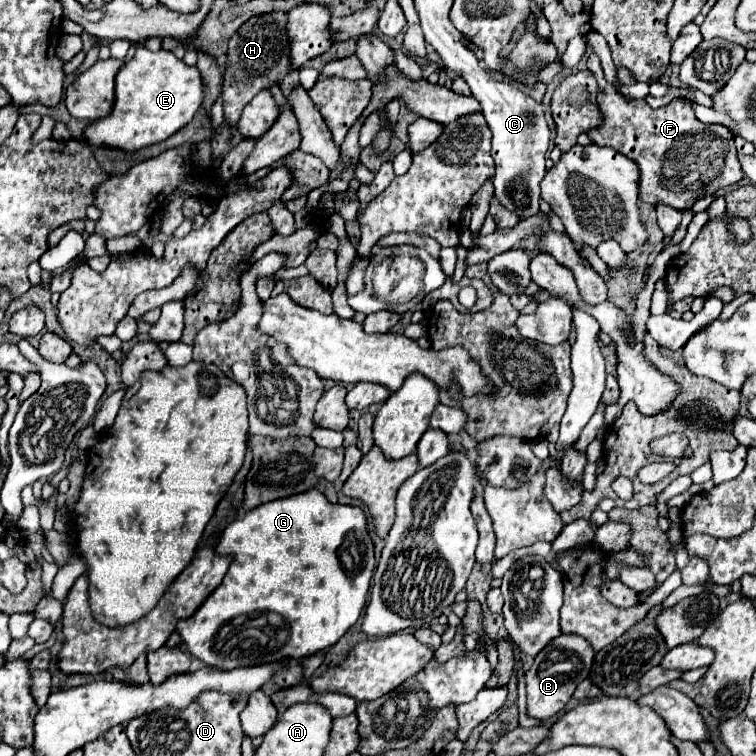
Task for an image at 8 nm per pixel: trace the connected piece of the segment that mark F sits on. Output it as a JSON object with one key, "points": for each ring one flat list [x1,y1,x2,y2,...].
{"points":[[595,54,587,56,587,68,597,80,597,102,603,112,602,126,589,130,589,138,599,146,615,148,639,164,639,198,643,202,687,210,695,200,715,194,719,188,729,184,737,184,743,178,733,134,725,126,701,124,687,100,673,100,657,110,653,110,645,100,627,102,613,86,609,86,600,59]]}

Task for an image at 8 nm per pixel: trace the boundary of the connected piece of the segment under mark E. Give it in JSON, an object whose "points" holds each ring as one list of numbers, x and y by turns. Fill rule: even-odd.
{"points":[[139,46,135,56,121,66,115,76,113,112,101,120,91,120,83,130,81,140,95,148,117,148,137,152,161,140,167,140,195,116,203,102,203,82,197,68,183,64,173,52,149,52]]}

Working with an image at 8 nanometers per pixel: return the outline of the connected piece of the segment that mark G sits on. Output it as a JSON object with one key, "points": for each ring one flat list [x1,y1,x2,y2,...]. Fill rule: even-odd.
{"points":[[309,490,305,494,265,502,253,510,249,510,245,516,233,520,221,534,215,550,225,550,225,554,233,556,231,566,221,582,221,586,201,604,201,608,187,620,181,620,177,624,177,632,187,646,189,654,203,664,217,668,217,670,235,670,235,668,247,668,247,666,261,666,269,662,279,662,279,660,301,660,307,656,313,656,329,646,333,646,361,616,361,610,367,604,367,594,369,594,369,584,375,568,375,556,373,556,373,542,367,534,367,522,365,514,357,506,343,506,343,504,331,504,319,490]]}

